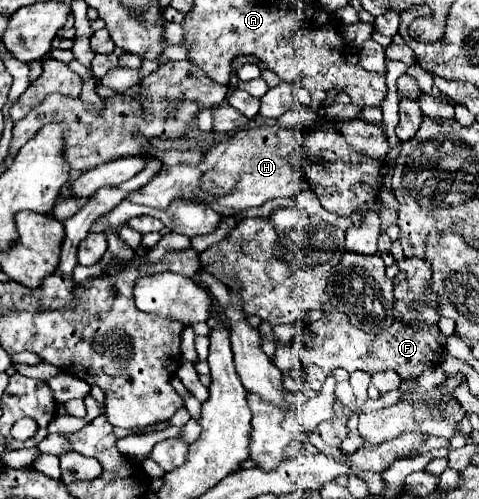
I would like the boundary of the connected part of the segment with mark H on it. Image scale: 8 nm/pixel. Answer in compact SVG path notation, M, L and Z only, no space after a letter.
M262 124L258 128L240 130L230 140L208 150L204 160L196 166L178 164L162 168L150 184L128 194L128 200L164 210L172 200L184 198L202 202L220 216L232 216L244 208L262 206L274 198L296 198L298 192L310 190L304 174L290 160L290 156L302 146L302 138L302 130L282 128L278 124Z

